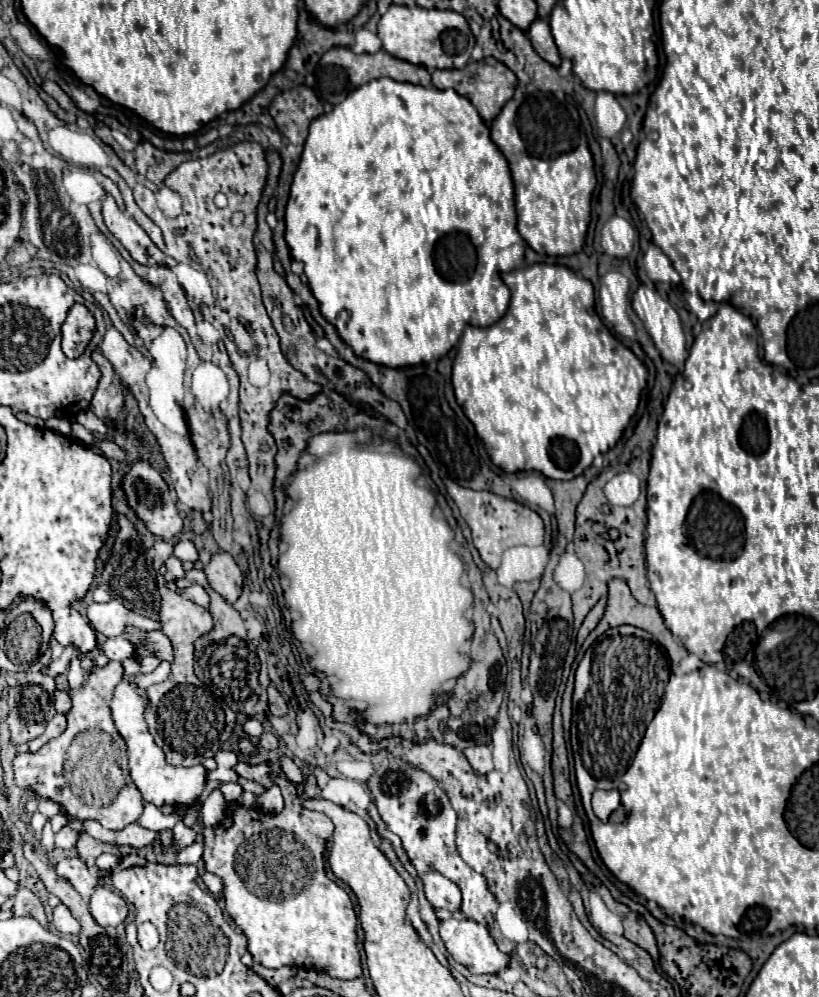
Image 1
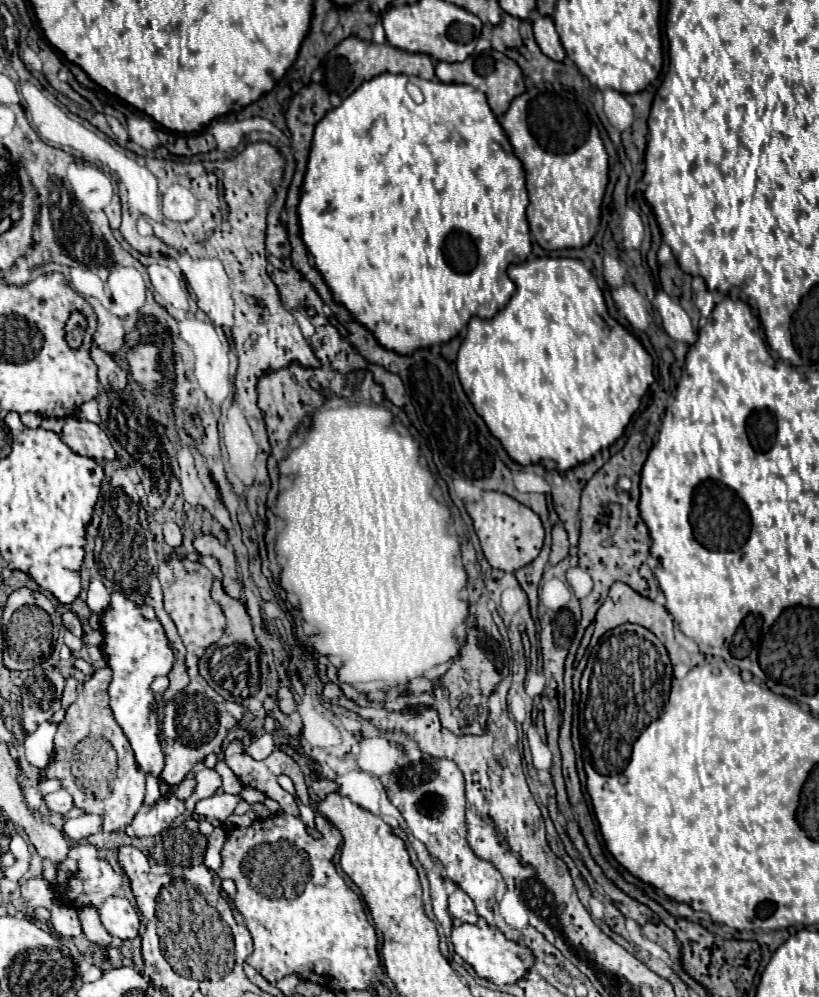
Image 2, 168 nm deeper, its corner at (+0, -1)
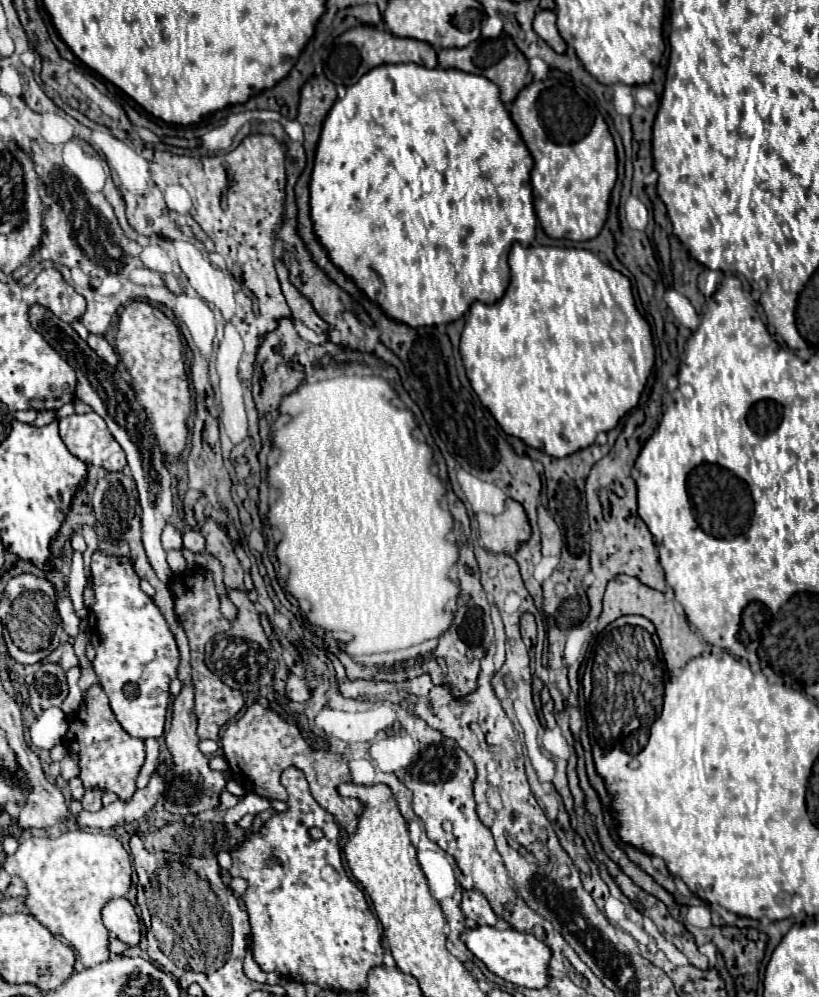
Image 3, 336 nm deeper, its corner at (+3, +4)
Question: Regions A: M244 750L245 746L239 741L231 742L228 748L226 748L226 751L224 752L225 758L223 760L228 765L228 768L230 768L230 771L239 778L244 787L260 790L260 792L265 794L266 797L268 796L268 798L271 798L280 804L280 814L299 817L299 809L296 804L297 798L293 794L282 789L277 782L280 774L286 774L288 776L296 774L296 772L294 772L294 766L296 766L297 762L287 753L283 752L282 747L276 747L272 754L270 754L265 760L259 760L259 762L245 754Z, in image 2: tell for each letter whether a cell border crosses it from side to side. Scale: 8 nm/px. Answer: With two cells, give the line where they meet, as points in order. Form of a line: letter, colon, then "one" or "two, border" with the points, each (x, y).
A: one

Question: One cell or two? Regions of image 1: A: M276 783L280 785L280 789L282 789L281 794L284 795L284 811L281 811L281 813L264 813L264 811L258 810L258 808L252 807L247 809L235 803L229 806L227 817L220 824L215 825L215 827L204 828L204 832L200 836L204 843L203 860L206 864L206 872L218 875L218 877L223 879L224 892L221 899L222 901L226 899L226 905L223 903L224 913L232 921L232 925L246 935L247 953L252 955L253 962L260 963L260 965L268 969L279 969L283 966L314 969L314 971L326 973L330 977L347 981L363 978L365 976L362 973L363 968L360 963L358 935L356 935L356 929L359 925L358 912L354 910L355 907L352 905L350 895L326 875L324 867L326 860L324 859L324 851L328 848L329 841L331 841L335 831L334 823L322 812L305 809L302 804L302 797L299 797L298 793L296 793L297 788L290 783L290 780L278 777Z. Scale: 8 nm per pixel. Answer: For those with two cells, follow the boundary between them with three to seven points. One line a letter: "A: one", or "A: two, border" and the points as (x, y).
A: one

